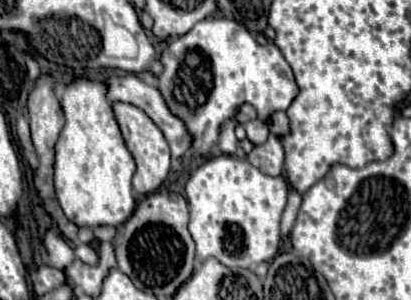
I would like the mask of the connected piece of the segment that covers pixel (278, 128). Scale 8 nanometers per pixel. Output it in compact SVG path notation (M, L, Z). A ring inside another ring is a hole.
M284 111L273 113L272 119L269 118L268 127L270 132L277 136L286 135L290 132L289 119Z

